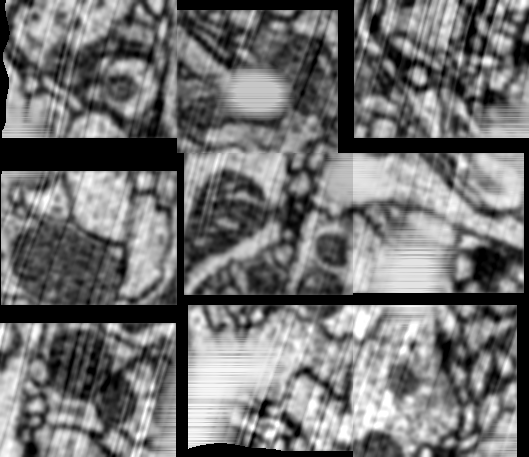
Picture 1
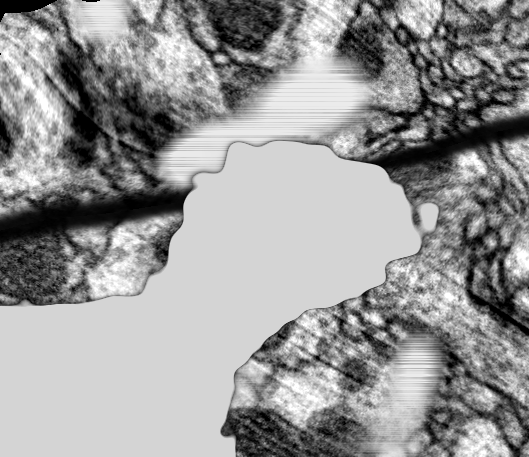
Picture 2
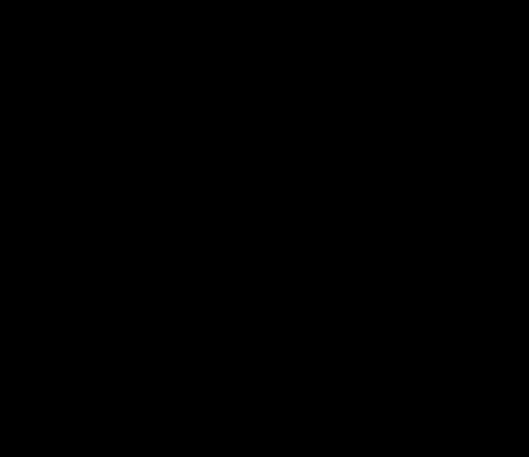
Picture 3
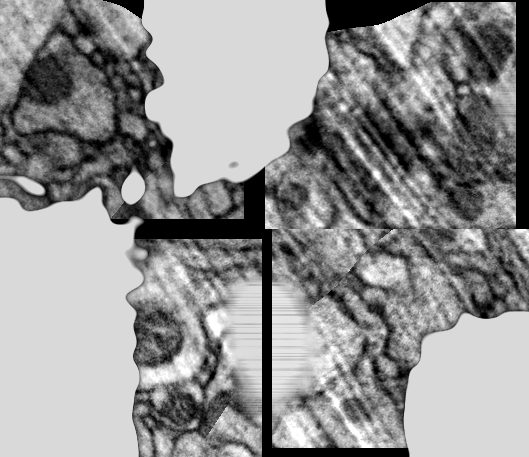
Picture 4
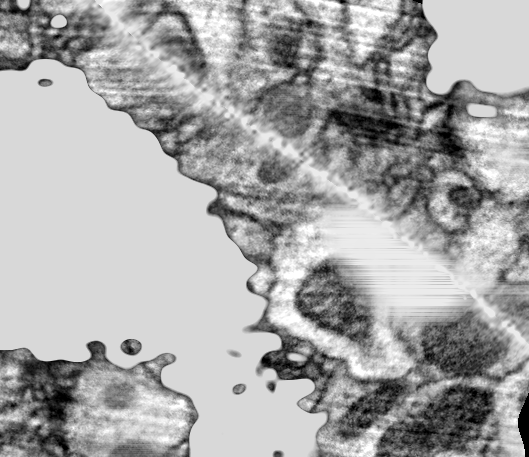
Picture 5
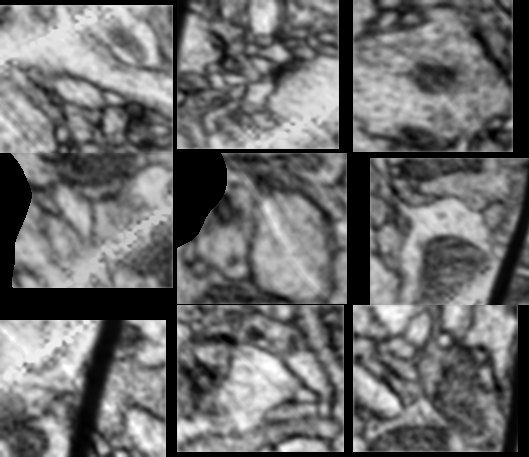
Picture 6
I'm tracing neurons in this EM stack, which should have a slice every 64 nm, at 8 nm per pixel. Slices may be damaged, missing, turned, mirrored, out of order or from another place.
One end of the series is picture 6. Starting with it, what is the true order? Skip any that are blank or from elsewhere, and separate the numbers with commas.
6, 1, 5, 4, 2

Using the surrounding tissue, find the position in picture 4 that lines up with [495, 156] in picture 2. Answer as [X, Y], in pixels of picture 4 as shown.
[498, 234]

